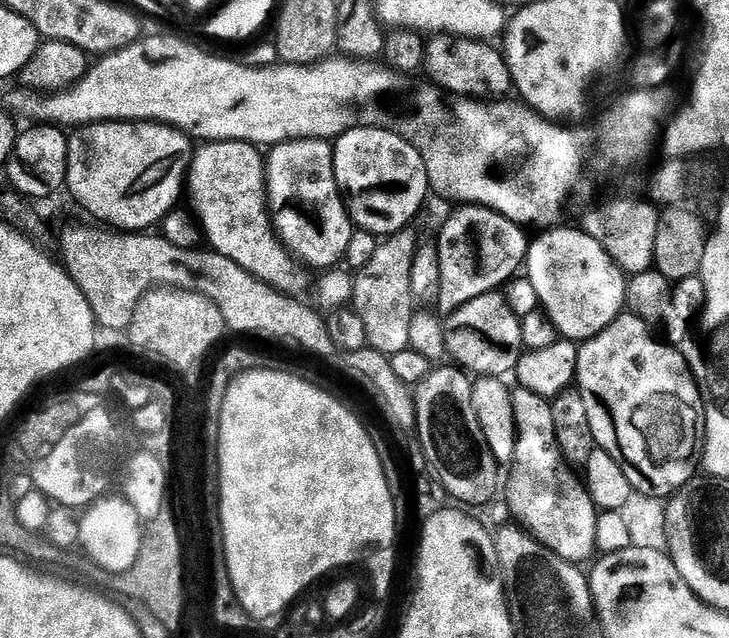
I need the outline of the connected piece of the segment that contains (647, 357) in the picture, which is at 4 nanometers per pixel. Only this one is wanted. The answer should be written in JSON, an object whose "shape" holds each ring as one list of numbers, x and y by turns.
{"shape":[[622,314,606,330,599,332,597,336,592,336,589,340,583,341,579,345,578,366,576,367,575,387,582,394,582,402,586,402,586,415,590,417,590,430,595,447,606,450,606,454,615,456,616,461,622,466,622,474,626,474,633,493,640,493,644,496,657,498,657,496,666,496,672,498,677,495,679,488,687,489,688,483,692,480,692,475,698,468,698,441,702,436,702,401,700,399,700,387,692,377,692,371,688,368,688,363,684,357,683,351,679,347,671,348,668,344,663,344,660,340,655,340,653,329,642,318,631,314]]}

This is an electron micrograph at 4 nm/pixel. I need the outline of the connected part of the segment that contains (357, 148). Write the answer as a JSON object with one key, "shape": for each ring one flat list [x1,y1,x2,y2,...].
{"shape":[[358,127,335,137,332,153,334,184,344,191,343,199,357,229,365,228,376,238,383,238,413,223,430,189,422,154,410,142,387,128]]}

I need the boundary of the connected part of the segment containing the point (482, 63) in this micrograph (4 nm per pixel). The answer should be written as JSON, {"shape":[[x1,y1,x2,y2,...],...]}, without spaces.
{"shape":[[436,34,425,43,423,71,428,72,427,79,435,84,437,88,457,98,475,98,481,102,489,98,504,98,513,91,514,85,512,75,508,69,508,62,499,47,482,40,470,40,467,36,450,36,447,34]]}

